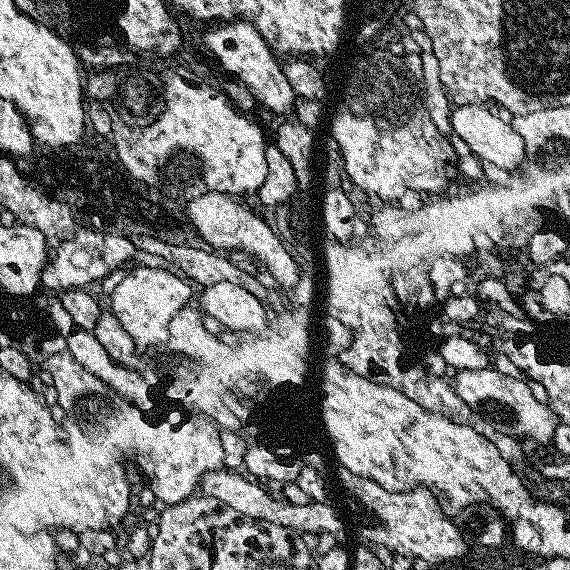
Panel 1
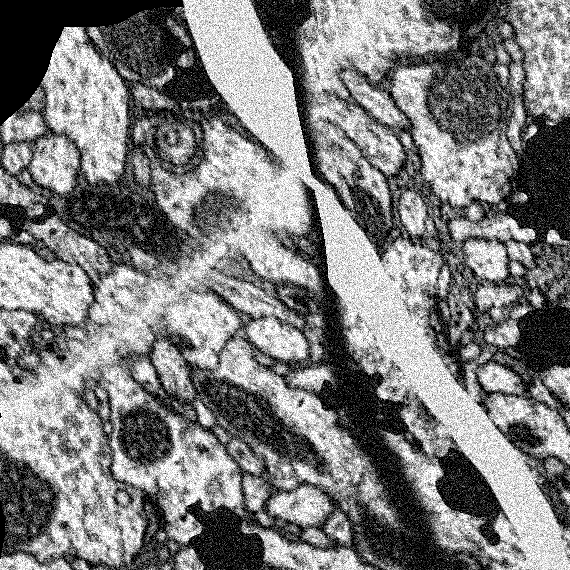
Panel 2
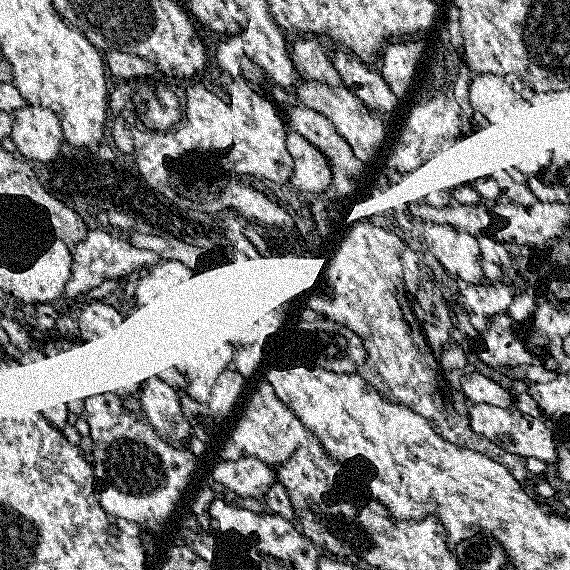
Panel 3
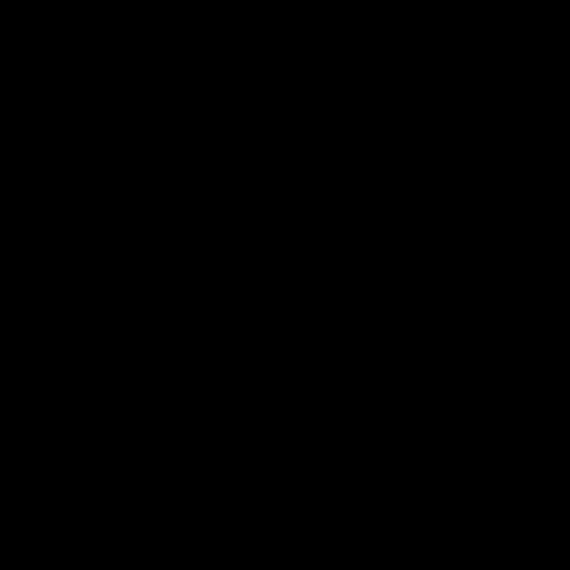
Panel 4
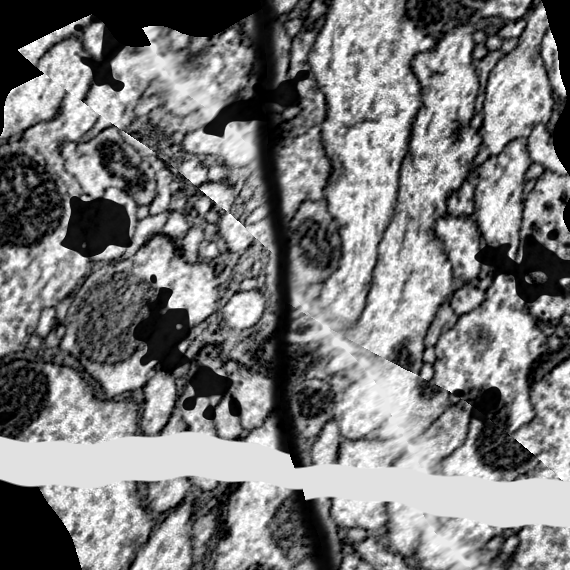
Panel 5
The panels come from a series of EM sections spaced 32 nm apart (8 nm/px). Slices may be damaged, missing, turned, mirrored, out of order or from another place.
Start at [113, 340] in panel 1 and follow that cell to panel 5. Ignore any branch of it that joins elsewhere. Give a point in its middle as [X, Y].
[444, 435]

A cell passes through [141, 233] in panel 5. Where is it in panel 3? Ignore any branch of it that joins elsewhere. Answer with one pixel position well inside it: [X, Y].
[461, 92]

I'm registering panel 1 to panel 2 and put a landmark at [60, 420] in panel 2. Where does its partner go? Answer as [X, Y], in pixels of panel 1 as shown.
[7, 409]

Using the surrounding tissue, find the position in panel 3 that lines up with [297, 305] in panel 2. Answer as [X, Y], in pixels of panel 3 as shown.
[270, 248]

